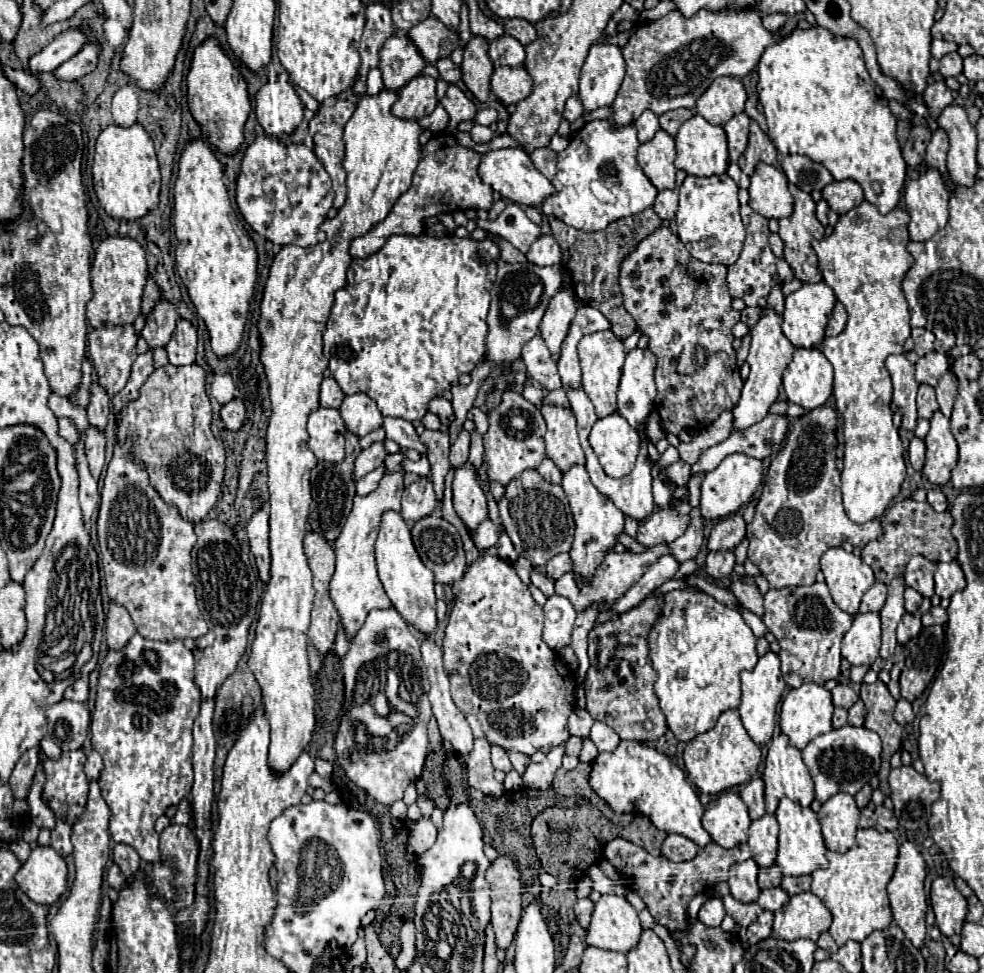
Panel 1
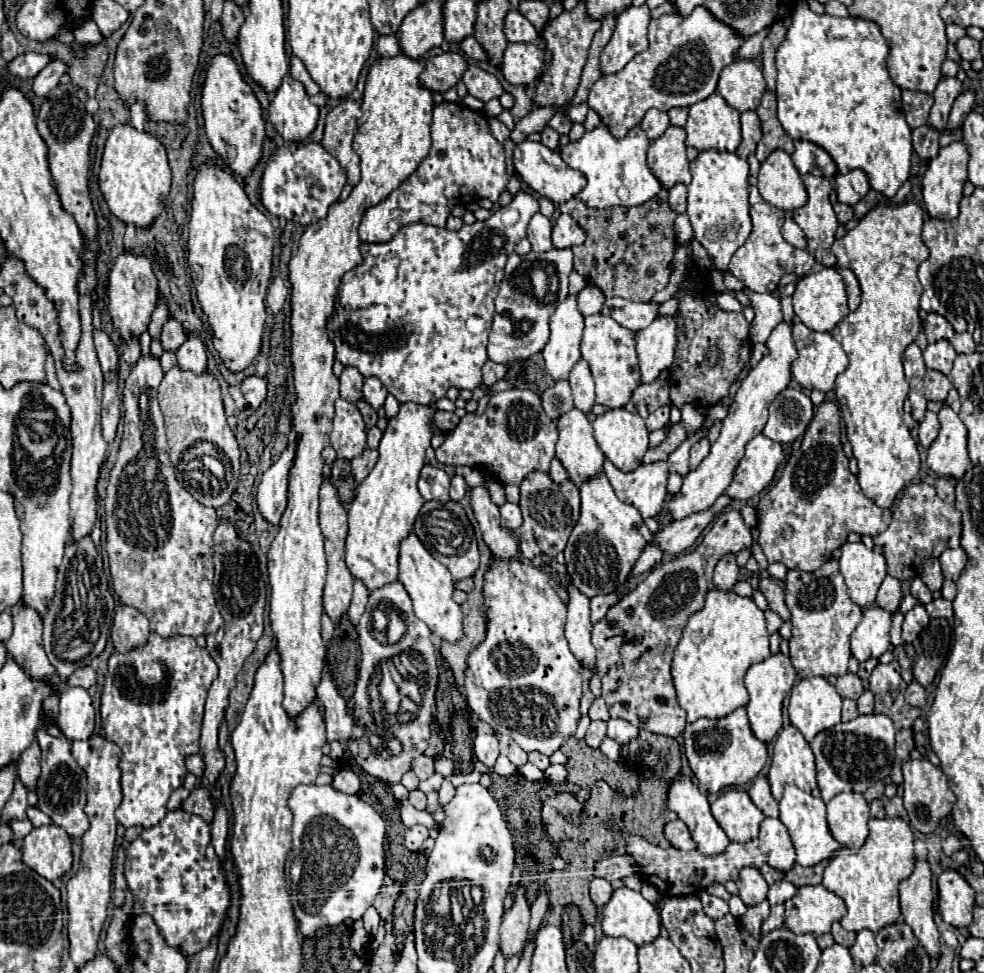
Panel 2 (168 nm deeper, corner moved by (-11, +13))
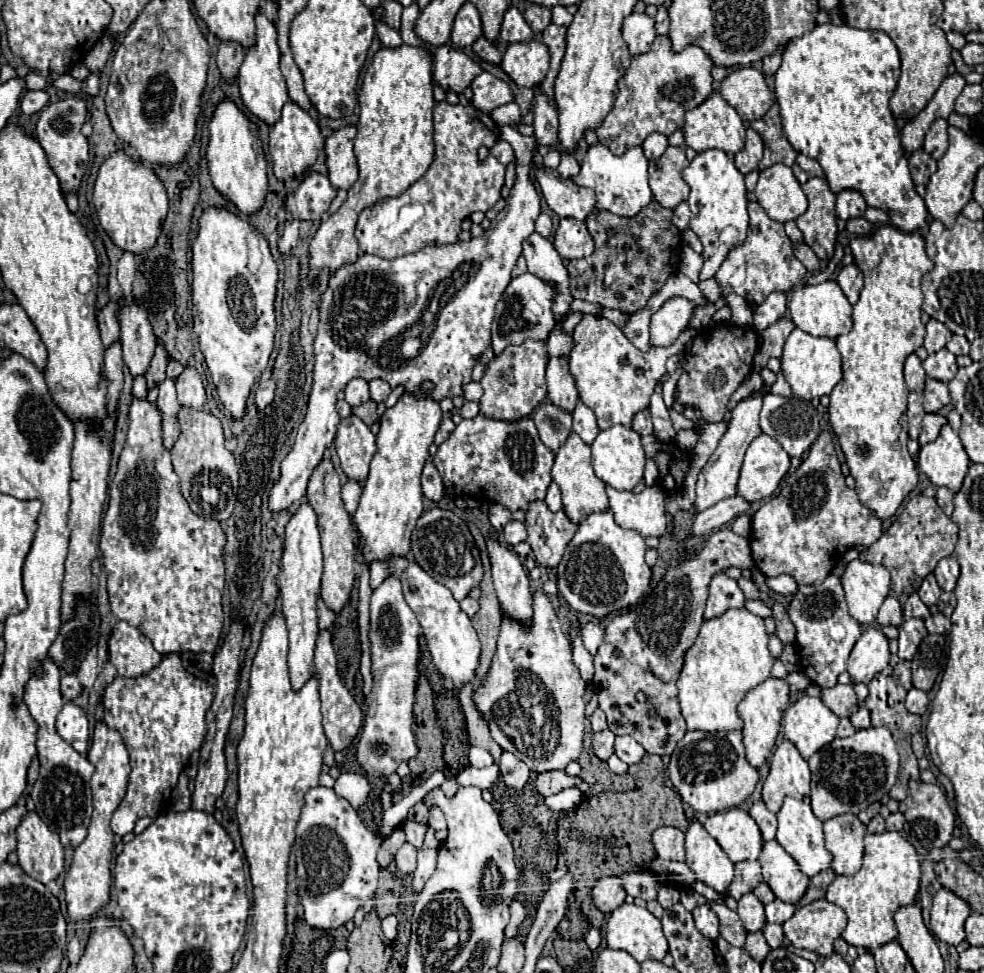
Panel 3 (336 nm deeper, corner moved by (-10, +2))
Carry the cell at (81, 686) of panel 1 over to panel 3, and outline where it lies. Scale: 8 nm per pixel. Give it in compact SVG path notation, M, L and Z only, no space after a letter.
M74 673L72 675L62 675L62 687L60 687L60 691L62 691L64 701L72 701L74 697L80 695L82 685L80 685L80 681L78 681L78 677Z

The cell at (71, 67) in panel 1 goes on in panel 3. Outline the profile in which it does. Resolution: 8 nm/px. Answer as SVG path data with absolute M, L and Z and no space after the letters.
M26 91L26 95L20 101L20 109L26 115L38 113L44 105L48 103L48 93L46 91Z

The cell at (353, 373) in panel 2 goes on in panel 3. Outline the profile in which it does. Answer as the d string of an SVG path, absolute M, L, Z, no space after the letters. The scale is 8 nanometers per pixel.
M352 379L352 381L346 385L344 391L346 391L346 401L348 401L352 407L356 407L356 405L360 405L360 403L364 403L364 401L370 399L368 381L364 381L364 379Z

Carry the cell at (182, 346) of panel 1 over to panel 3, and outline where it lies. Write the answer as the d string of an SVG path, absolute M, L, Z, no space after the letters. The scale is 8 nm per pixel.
M186 367L182 371L182 375L176 379L176 389L178 389L178 403L182 407L204 409L206 393L204 393L204 385L200 381L200 375L194 367Z

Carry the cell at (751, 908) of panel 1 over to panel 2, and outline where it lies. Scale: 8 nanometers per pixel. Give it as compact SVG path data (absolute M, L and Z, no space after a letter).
M763 900L761 904L755 906L747 906L745 916L741 918L741 924L745 926L745 930L749 930L755 938L761 936L761 924L763 920L769 916L769 902Z

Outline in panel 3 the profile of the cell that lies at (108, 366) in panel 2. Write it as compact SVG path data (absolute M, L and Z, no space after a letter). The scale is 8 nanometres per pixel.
M110 301L98 313L98 327L100 327L100 335L102 335L102 341L104 341L104 347L112 345L112 341L116 341L116 337L120 337L118 313L120 313L120 305L116 301Z

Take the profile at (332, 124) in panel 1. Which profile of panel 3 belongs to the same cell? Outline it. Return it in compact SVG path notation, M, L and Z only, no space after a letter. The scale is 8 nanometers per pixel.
M342 127L326 139L328 179L336 189L350 189L358 179L358 163L354 157L356 127Z

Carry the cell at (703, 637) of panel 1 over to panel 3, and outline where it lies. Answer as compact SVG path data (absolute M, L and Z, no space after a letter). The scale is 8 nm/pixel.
M730 609L722 617L704 621L696 641L684 657L678 679L678 701L688 731L716 733L742 729L736 707L750 689L770 677L772 663L774 659L768 651L768 633L762 617L748 609Z

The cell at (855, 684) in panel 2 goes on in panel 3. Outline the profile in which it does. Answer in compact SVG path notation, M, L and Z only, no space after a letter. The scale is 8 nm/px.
M838 683L834 687L824 687L820 699L838 717L850 717L860 707L852 685L840 685Z

